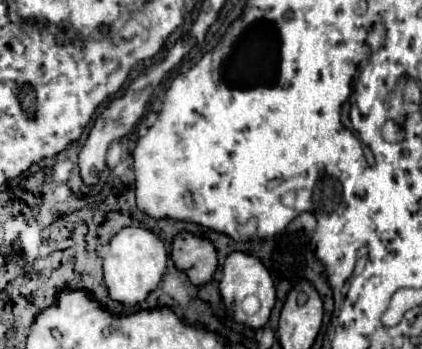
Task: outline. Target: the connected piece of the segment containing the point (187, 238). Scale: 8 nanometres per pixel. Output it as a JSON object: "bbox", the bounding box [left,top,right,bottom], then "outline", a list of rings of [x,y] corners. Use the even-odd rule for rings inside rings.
{"bbox":[173,231,217,285],"outline":[[[183,231],[173,239],[173,261],[195,285],[211,281],[217,269],[217,251],[211,239]]]}

